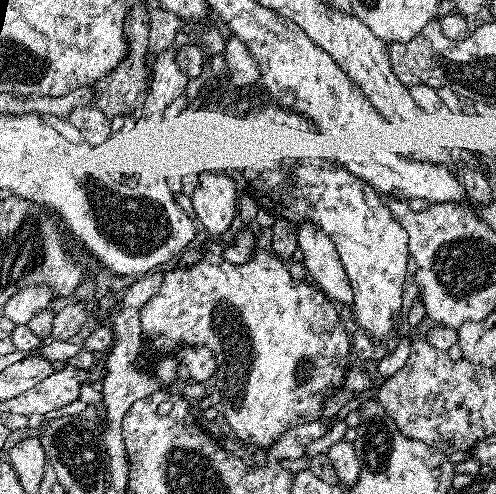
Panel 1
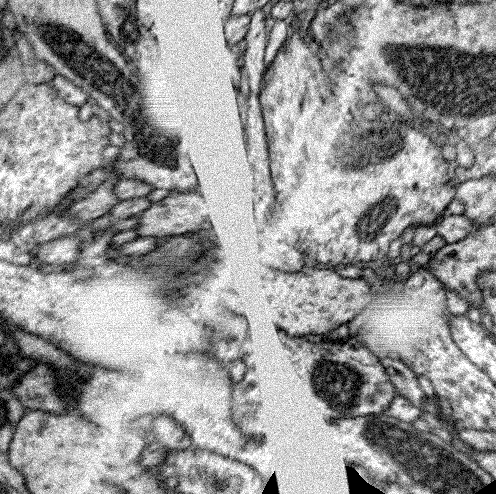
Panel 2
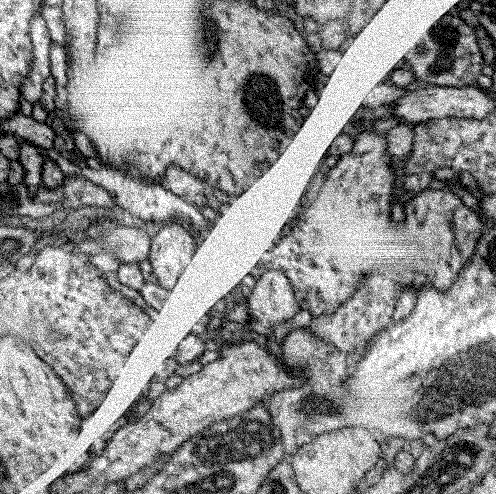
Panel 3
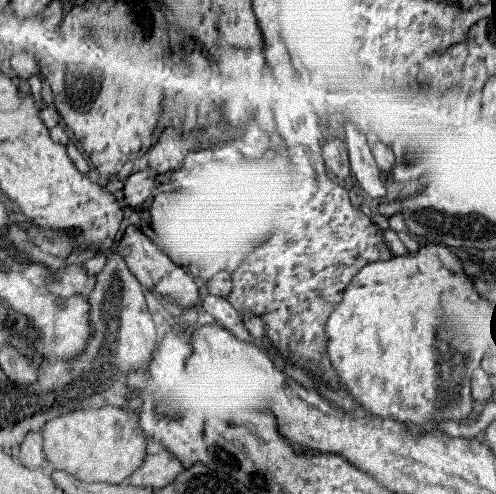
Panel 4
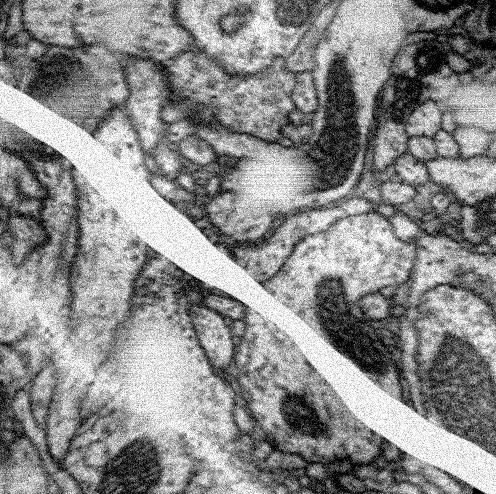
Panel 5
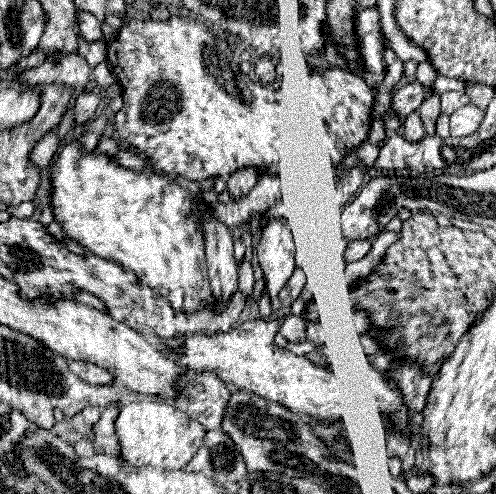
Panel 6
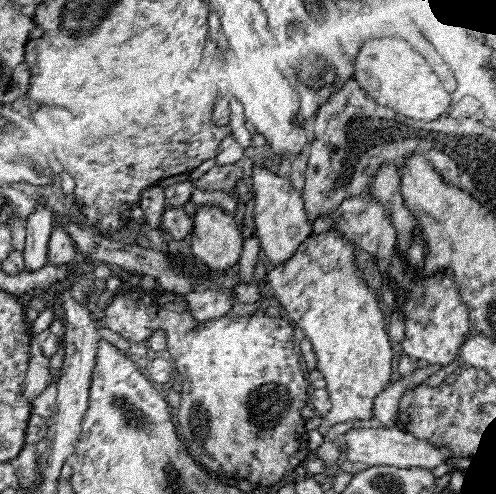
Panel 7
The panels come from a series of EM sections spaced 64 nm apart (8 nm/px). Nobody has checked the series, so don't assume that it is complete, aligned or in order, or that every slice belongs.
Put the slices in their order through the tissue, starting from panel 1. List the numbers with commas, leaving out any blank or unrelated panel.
1, 5, 2, 6, 3, 7, 4

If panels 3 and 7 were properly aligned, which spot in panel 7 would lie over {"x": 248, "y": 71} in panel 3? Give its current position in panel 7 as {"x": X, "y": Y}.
{"x": 245, "y": 413}

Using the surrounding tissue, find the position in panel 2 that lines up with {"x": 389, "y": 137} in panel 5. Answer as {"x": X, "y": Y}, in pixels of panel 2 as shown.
{"x": 146, "y": 48}

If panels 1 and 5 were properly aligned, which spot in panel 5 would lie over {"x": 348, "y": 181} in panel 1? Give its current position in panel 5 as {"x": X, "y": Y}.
{"x": 139, "y": 322}

